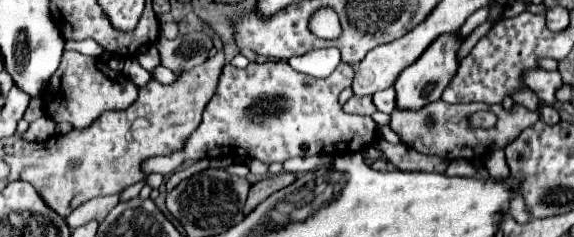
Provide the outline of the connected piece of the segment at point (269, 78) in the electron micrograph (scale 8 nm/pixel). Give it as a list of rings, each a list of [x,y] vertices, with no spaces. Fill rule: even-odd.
[[[249,63],[247,69],[237,69],[233,65],[225,65],[223,75],[219,79],[217,93],[209,101],[209,105],[203,111],[203,121],[199,123],[197,131],[187,139],[183,151],[177,151],[169,157],[161,159],[149,159],[149,163],[143,167],[147,173],[163,173],[173,175],[183,163],[187,161],[199,161],[205,157],[253,157],[263,163],[273,161],[287,161],[291,157],[307,157],[307,155],[337,155],[337,153],[355,153],[367,147],[373,137],[377,137],[377,125],[371,117],[359,117],[345,113],[339,105],[339,93],[351,85],[353,81],[353,67],[339,65],[327,79],[307,79],[305,75],[299,75],[297,71],[289,71],[287,63]]]

